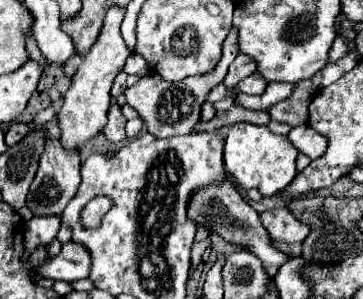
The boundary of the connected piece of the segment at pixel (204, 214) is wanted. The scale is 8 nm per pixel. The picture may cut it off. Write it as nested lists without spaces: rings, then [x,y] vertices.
[[[225,179],[225,183],[219,183],[219,185],[211,185],[211,187],[205,187],[201,191],[197,191],[193,195],[193,199],[189,201],[189,217],[197,223],[197,225],[203,225],[207,227],[211,233],[219,233],[221,237],[225,237],[227,241],[233,241],[249,251],[253,251],[261,261],[263,261],[263,267],[265,267],[265,273],[269,277],[275,277],[277,269],[289,261],[289,255],[277,251],[271,241],[269,241],[269,233],[265,231],[265,227],[261,225],[259,221],[259,213],[237,193],[235,185]]]

